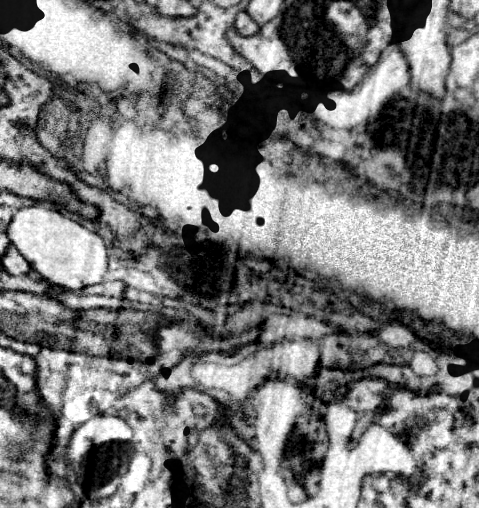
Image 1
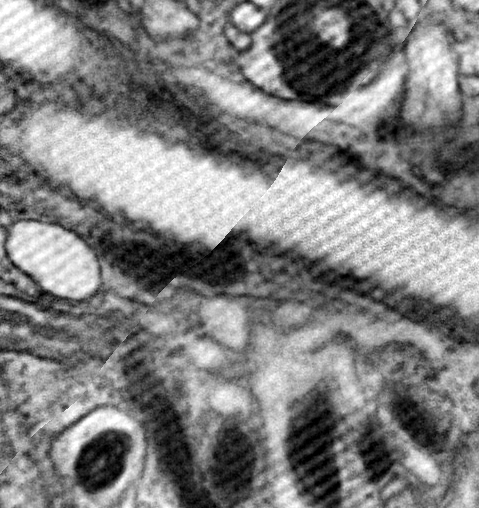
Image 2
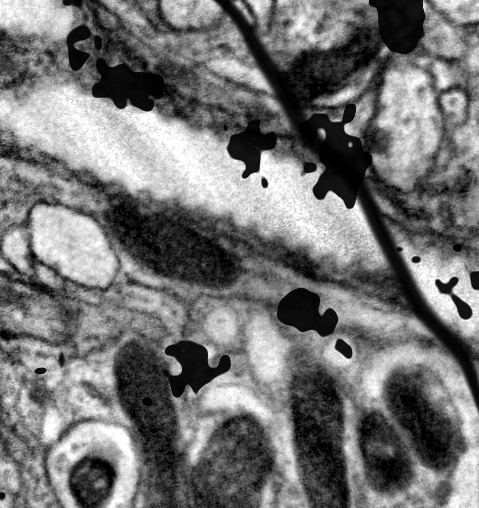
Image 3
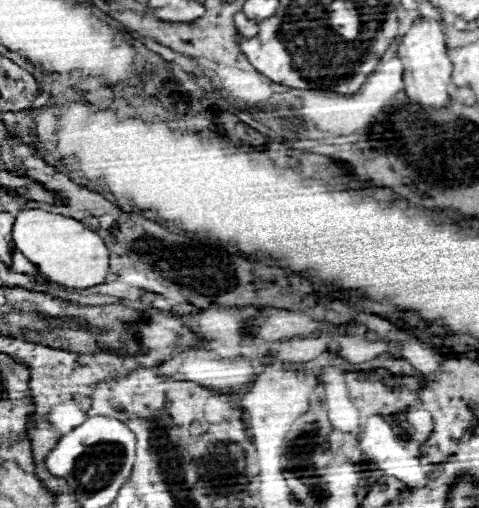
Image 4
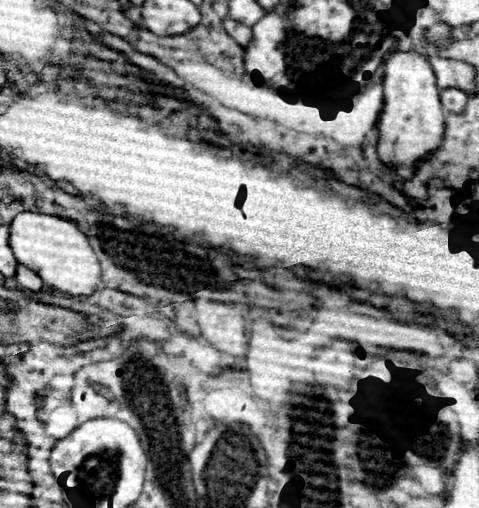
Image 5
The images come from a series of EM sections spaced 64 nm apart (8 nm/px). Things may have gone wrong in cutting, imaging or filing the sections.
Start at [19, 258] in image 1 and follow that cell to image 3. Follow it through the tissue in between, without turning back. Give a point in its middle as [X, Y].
[51, 281]

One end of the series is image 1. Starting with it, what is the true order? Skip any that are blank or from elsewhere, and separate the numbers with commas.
1, 4, 2, 5, 3

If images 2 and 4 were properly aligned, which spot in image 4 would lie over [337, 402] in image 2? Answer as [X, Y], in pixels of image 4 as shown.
[328, 413]

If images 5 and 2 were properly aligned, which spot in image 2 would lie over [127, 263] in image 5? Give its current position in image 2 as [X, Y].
[127, 271]

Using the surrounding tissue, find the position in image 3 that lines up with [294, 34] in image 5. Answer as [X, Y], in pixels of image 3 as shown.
[284, 43]

